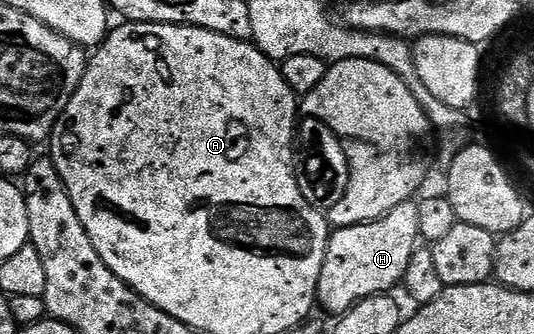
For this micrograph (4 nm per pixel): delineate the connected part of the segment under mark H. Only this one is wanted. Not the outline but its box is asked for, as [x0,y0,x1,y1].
[316,199,420,317]

